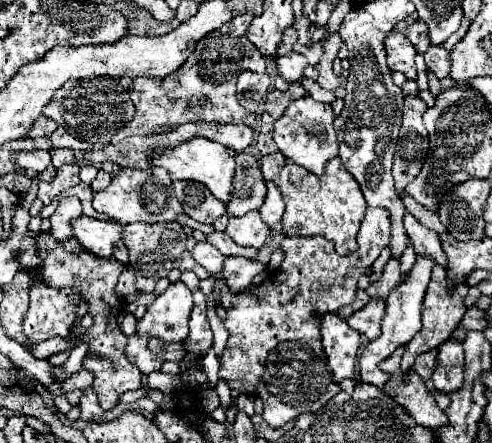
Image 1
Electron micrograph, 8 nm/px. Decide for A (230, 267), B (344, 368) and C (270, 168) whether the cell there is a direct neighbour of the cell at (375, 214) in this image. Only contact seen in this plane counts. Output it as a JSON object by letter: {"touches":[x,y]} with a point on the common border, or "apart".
{"A":{"touches":[231,290]},"B":{"touches":[322,345]},"C":"apart"}

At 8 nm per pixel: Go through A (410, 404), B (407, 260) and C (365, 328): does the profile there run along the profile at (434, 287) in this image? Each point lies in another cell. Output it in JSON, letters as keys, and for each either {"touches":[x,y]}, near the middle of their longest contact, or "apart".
{"A":{"touches":[399,366]},"B":"apart","C":"apart"}

